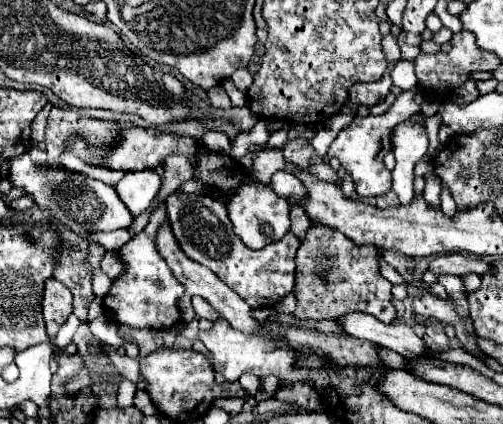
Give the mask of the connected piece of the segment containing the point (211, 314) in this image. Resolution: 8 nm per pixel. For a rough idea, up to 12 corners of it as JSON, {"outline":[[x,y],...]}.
{"outline":[[202,297],[191,302],[199,318],[216,322],[218,314]]}

